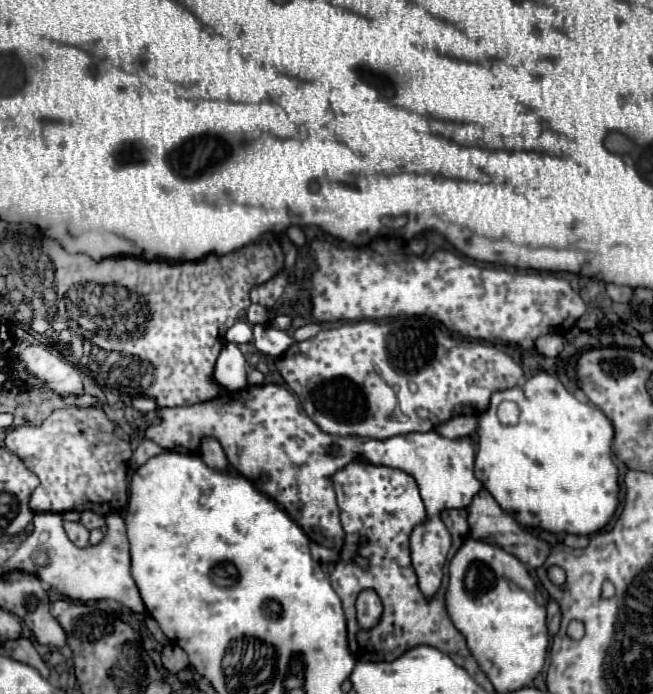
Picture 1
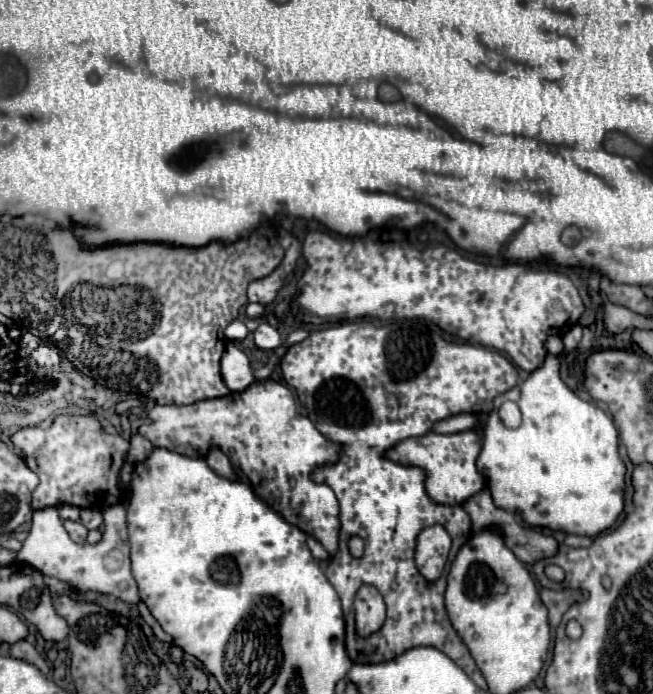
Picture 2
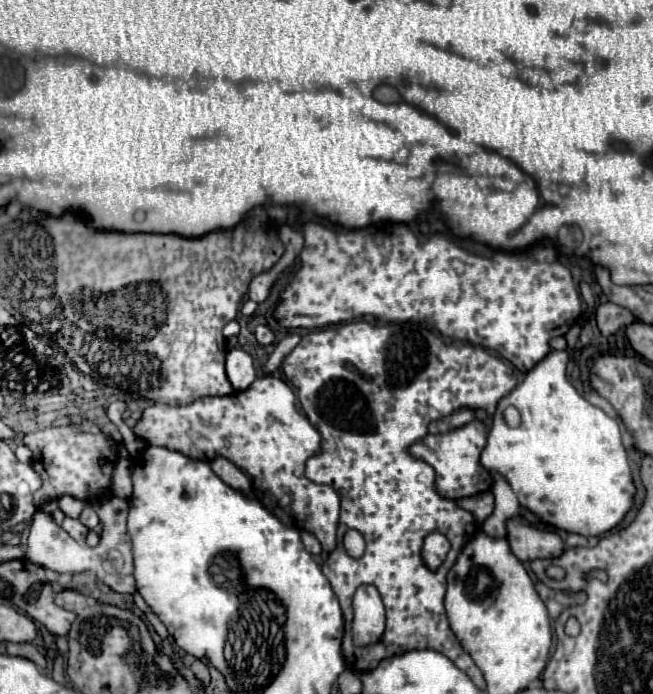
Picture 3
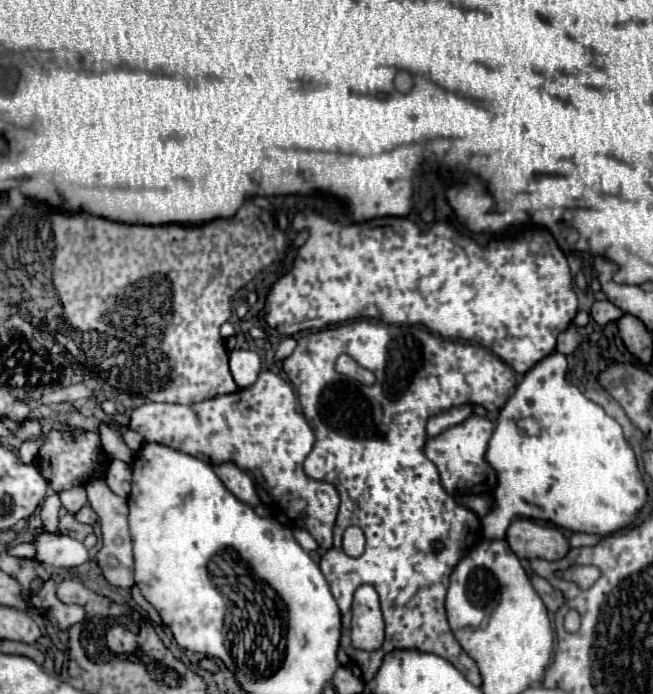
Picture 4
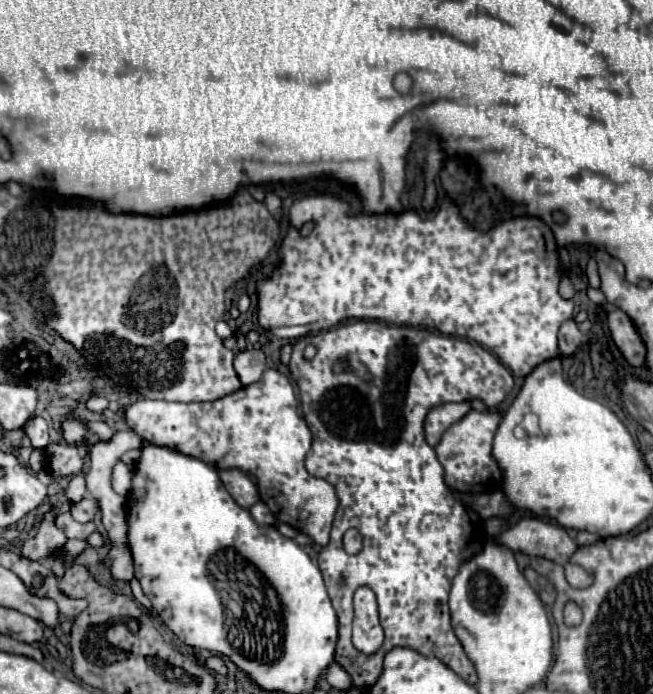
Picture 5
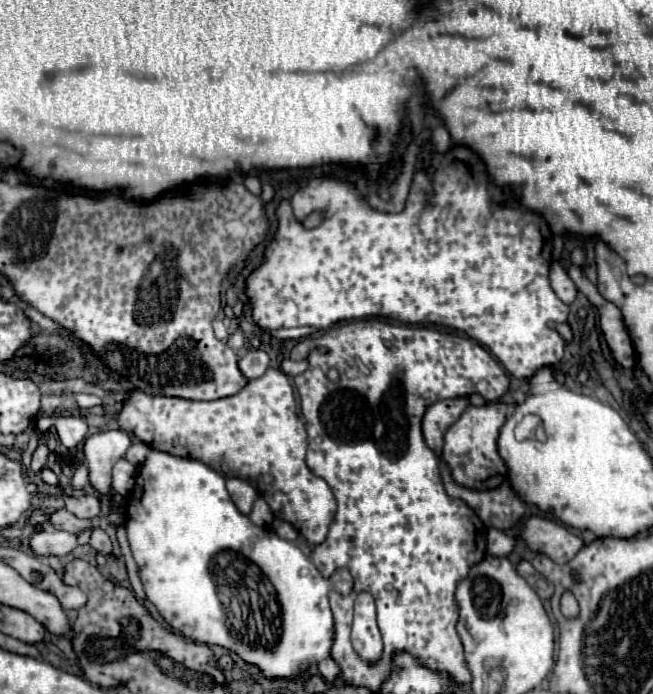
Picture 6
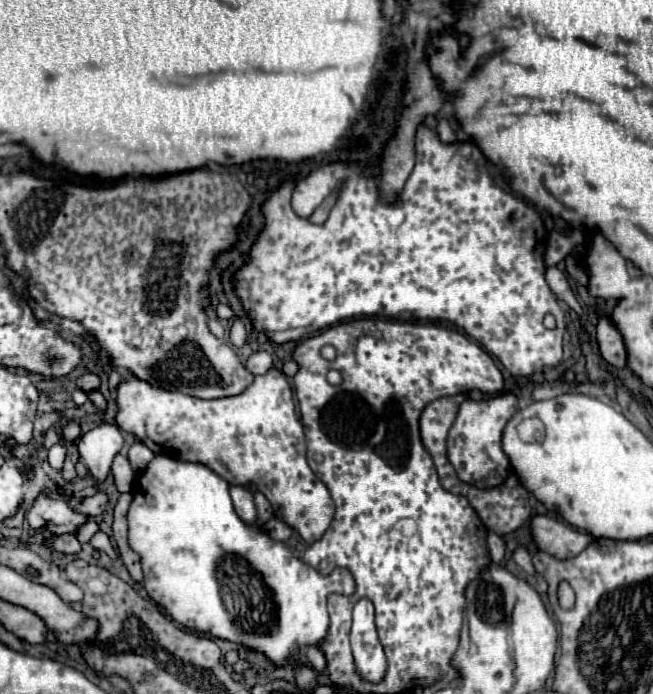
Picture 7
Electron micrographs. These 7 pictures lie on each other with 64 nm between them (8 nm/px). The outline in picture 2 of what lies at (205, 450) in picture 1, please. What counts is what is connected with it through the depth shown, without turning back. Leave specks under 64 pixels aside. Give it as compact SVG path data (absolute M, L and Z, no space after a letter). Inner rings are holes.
M212 448L212 450L210 450L206 462L208 462L208 466L210 466L218 476L224 476L224 478L228 478L228 480L238 480L238 474L234 472L230 460L228 460L218 448Z

